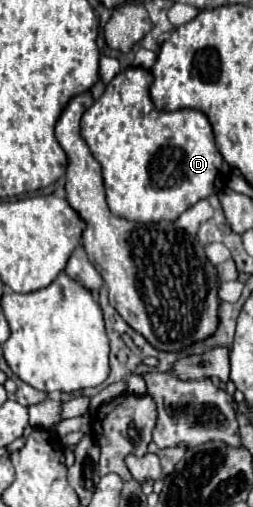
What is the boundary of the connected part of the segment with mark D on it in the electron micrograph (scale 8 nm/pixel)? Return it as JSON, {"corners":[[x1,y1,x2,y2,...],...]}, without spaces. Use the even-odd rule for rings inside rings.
{"corners":[[142,67,124,69,108,83,102,97,82,117,82,137,96,161,102,165,110,211,138,223,178,219,182,211,192,207,196,201,216,193,226,183,230,173,230,167,216,149,214,131,206,115,194,109,158,111,150,99,150,71]]}

